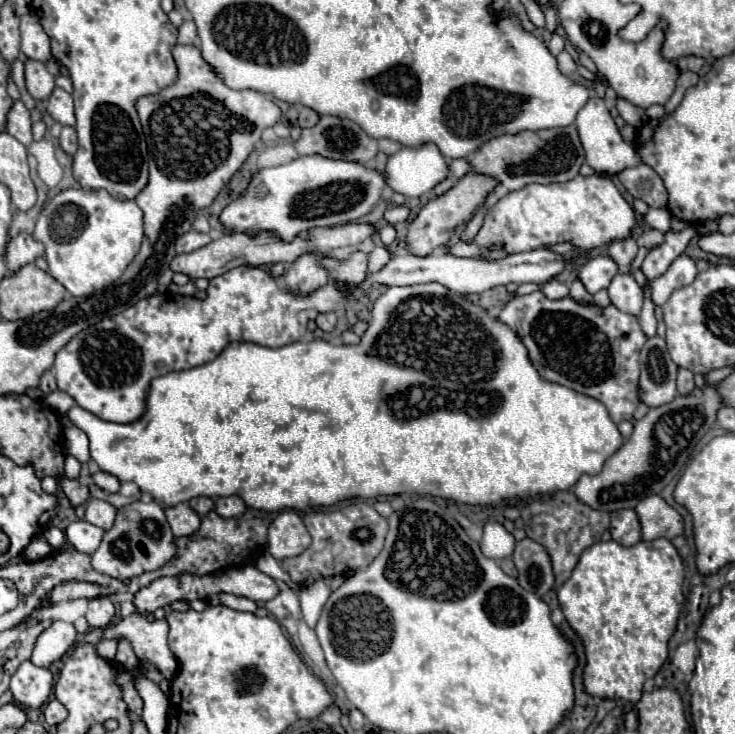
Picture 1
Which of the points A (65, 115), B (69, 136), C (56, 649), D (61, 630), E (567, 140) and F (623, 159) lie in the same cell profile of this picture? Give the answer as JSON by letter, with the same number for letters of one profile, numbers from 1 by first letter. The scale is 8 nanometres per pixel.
{"A":1,"B":2,"C":3,"D":3,"E":4,"F":5}

